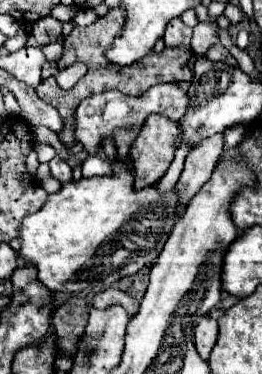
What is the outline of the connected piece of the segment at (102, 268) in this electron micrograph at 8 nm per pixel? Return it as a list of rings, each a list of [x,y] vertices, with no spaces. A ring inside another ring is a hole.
[[[117,159],[113,177],[91,177],[65,183],[57,195],[49,195],[47,203],[37,213],[27,215],[19,225],[19,257],[25,265],[37,267],[39,281],[49,291],[87,297],[111,287],[117,279],[137,273],[145,263],[153,263],[157,259],[175,225],[177,195],[171,193],[169,199],[165,199],[155,187],[133,191],[133,175],[127,171],[127,165],[129,161]]]

